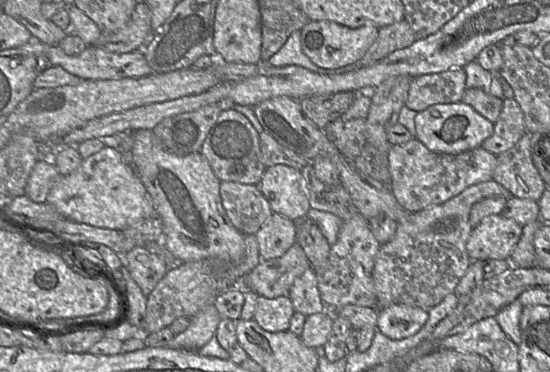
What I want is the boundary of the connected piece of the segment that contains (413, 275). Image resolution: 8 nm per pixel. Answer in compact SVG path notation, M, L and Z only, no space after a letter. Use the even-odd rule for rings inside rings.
M494 180L469 186L444 203L411 212L398 220L394 237L381 244L374 262L373 280L378 308L393 303L405 303L424 309L440 303L453 293L472 261L466 244L472 231L470 211L483 198L512 197L507 189Z

